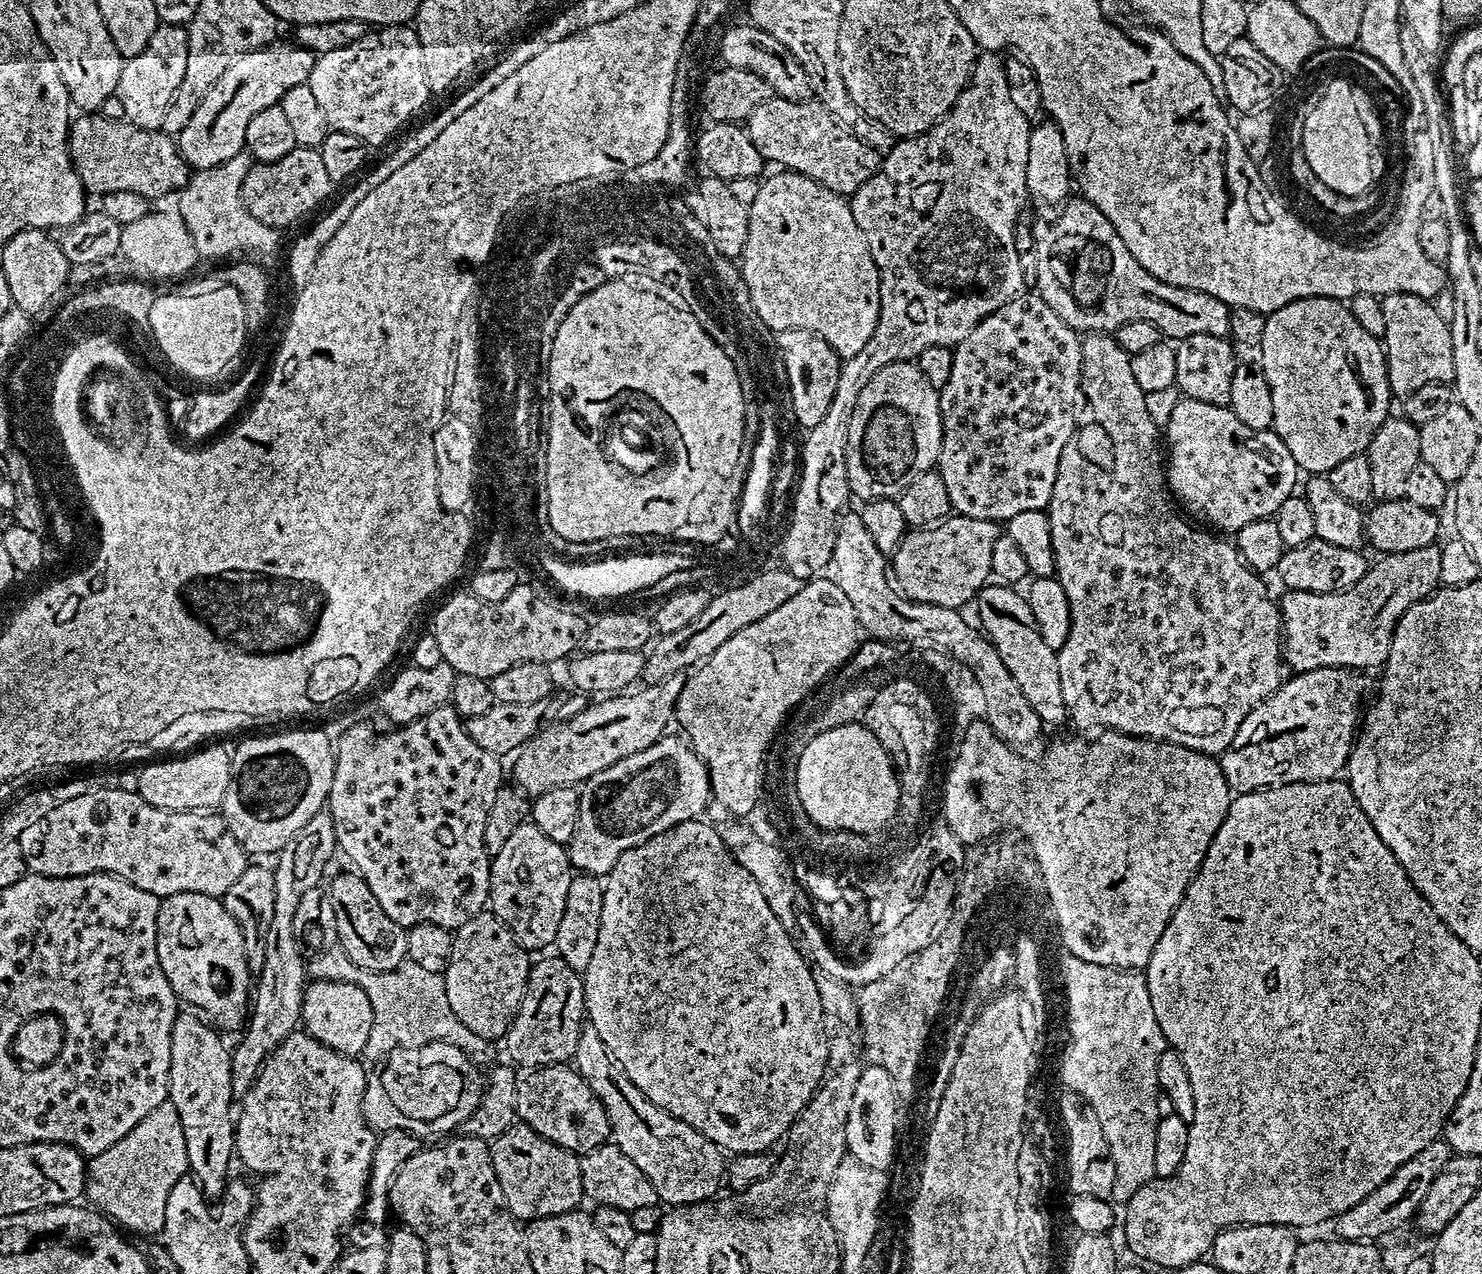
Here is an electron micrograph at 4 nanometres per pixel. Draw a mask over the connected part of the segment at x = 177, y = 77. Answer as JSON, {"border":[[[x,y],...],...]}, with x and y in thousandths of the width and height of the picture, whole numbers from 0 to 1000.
{"border":[[[106,20],[99,39],[96,42],[87,45],[80,61],[78,78],[81,78],[84,87],[83,93],[96,104],[105,104],[110,101],[112,86],[119,76],[120,68],[126,58],[127,45],[127,27],[121,20]]]}

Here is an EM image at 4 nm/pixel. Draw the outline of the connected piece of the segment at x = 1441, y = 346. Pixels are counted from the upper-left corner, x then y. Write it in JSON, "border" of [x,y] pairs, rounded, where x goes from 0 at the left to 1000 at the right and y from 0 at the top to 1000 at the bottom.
{"border":[[[937,232],[933,233],[934,267],[933,276],[937,287],[937,301],[942,312],[951,311],[954,306],[960,306],[963,301],[977,301],[981,294],[981,278],[978,275],[978,262],[975,249],[972,249],[963,235],[951,232]]]}

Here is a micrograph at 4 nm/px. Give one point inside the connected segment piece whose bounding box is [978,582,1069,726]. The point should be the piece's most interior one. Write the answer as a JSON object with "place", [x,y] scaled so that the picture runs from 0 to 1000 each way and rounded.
{"place":[681,489]}

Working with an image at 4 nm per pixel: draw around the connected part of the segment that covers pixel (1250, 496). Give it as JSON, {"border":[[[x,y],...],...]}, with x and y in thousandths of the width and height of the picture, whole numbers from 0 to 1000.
{"border":[[[798,312],[789,326],[787,335],[787,382],[795,393],[796,398],[805,409],[810,408],[807,410],[816,415],[833,419],[843,410],[860,406],[862,397],[865,397],[865,394],[868,394],[868,391],[875,385],[874,370],[876,371],[874,360],[860,338],[845,339],[838,334],[838,331],[835,331],[829,319],[823,320],[818,317]]]}

